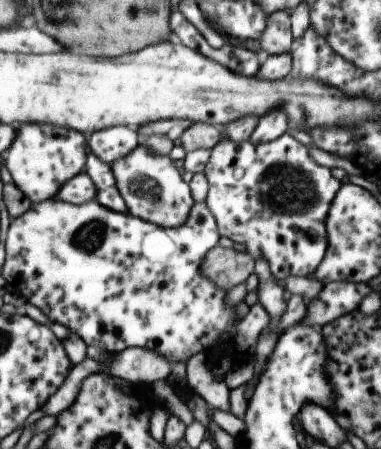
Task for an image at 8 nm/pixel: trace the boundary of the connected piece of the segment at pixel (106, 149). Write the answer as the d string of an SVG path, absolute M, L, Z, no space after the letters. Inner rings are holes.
M125 125L110 126L89 134L86 144L93 155L105 164L111 164L132 152L140 142L135 128Z

